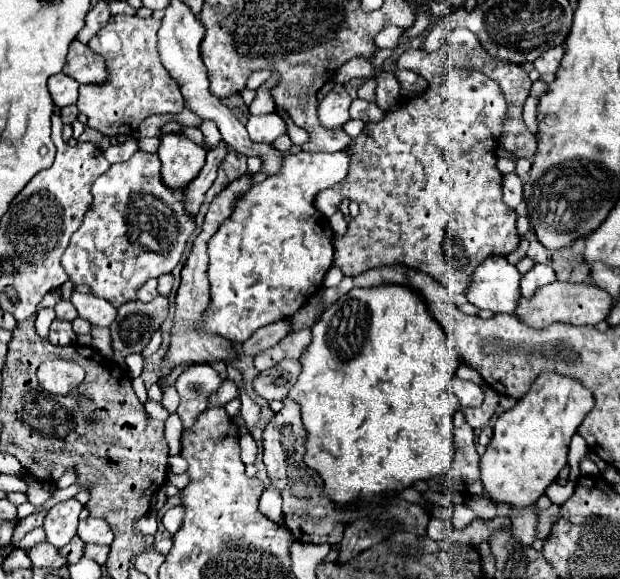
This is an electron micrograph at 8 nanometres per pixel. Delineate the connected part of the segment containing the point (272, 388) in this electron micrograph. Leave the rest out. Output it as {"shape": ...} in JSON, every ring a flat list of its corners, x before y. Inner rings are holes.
{"shape":[[281,360,273,368,259,372,253,382,253,388,259,396,267,400,283,400,287,398,291,386,295,386,299,370,301,370,301,362]]}

